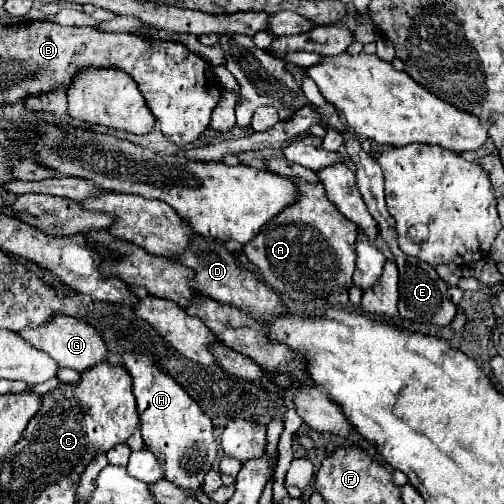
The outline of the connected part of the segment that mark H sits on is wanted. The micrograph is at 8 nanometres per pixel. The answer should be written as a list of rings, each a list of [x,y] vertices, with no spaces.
[[[127,355],[123,361],[125,369],[133,377],[133,395],[137,399],[137,409],[141,417],[141,435],[147,449],[157,457],[163,479],[175,483],[197,497],[197,489],[203,483],[203,475],[211,469],[217,457],[217,439],[213,433],[213,423],[199,409],[199,405],[179,387],[169,375],[163,375],[147,355]]]

